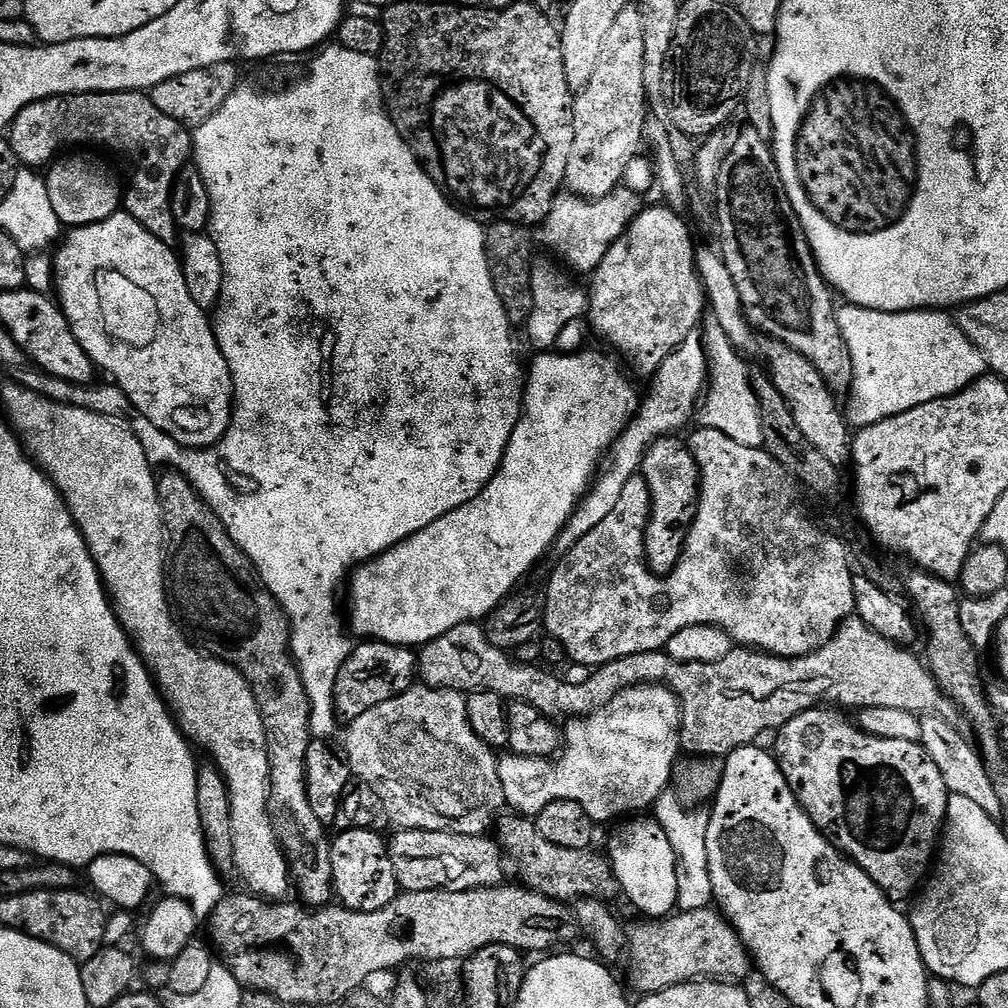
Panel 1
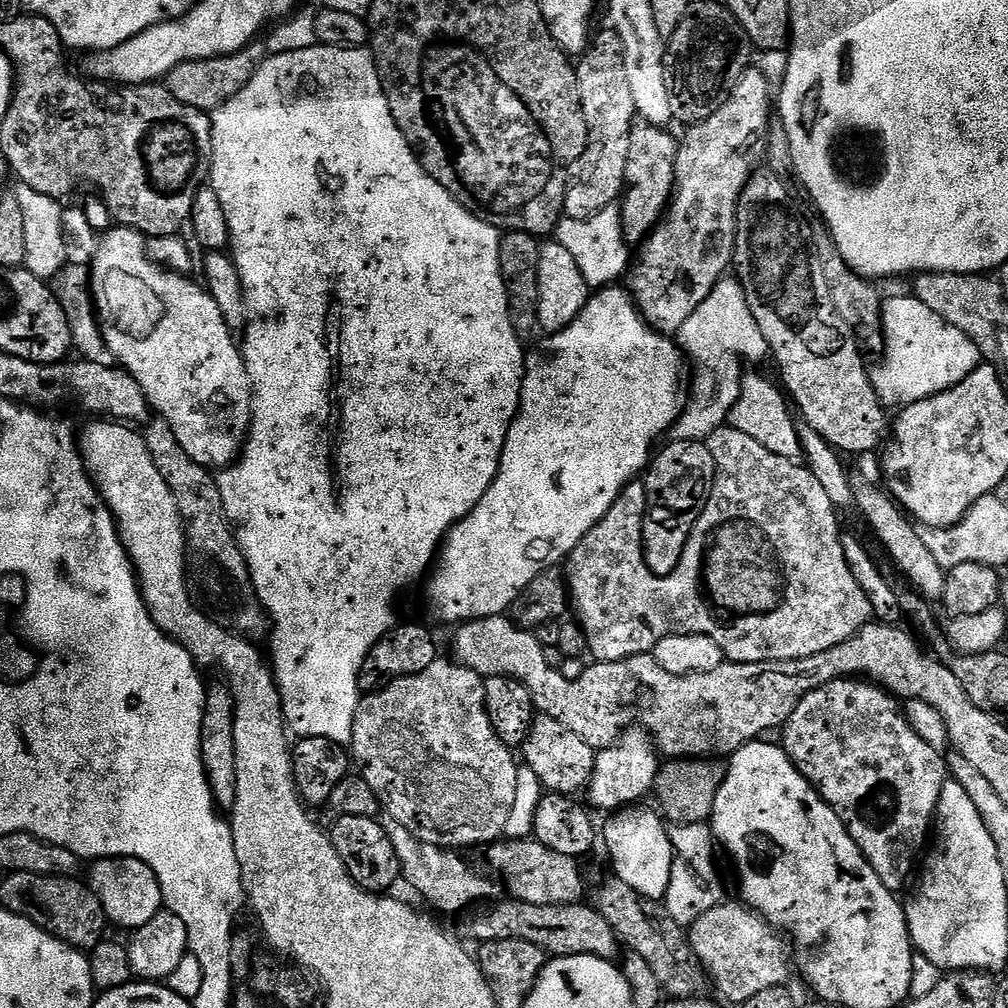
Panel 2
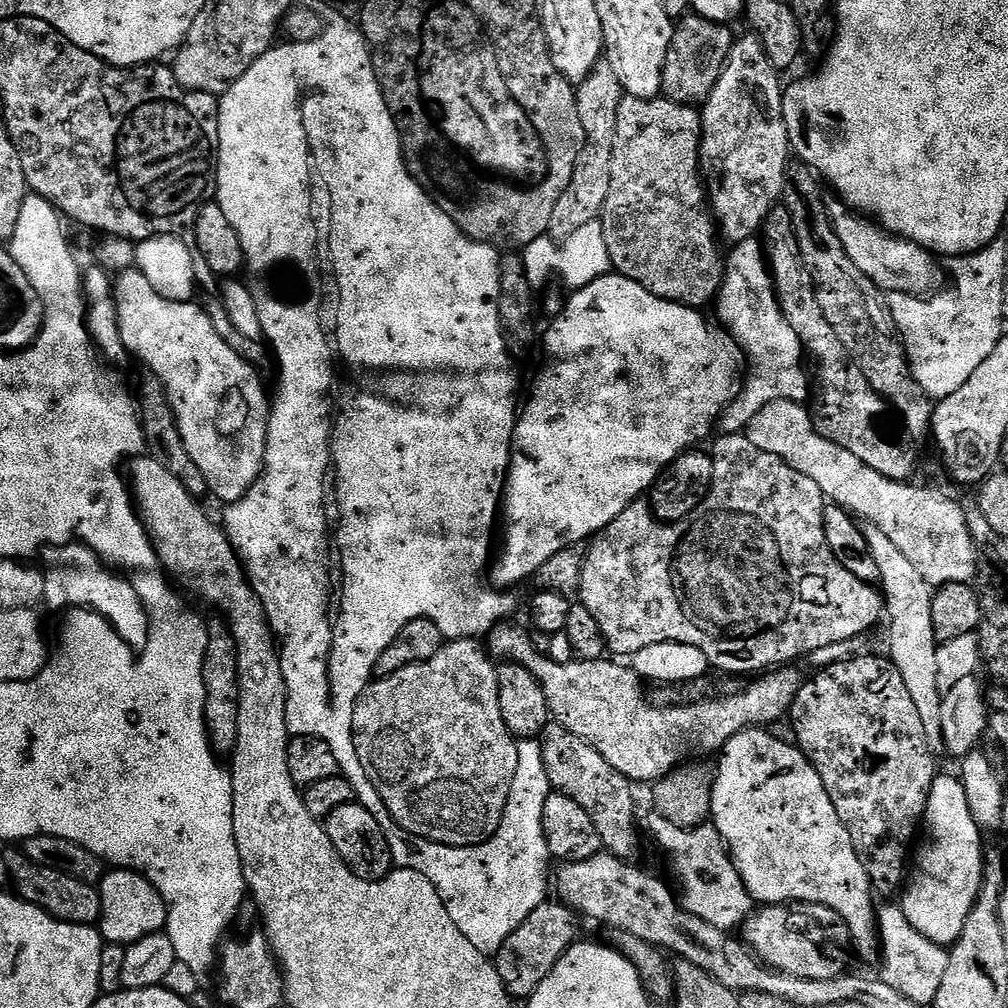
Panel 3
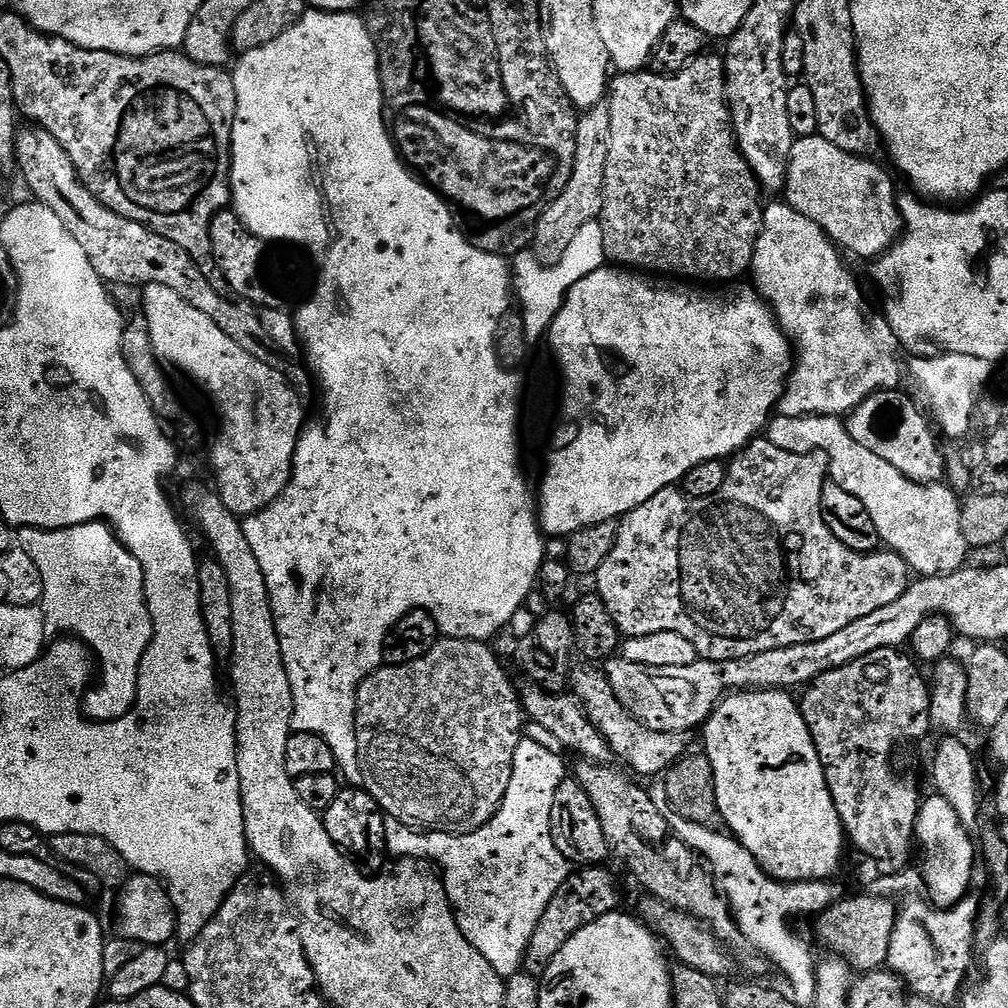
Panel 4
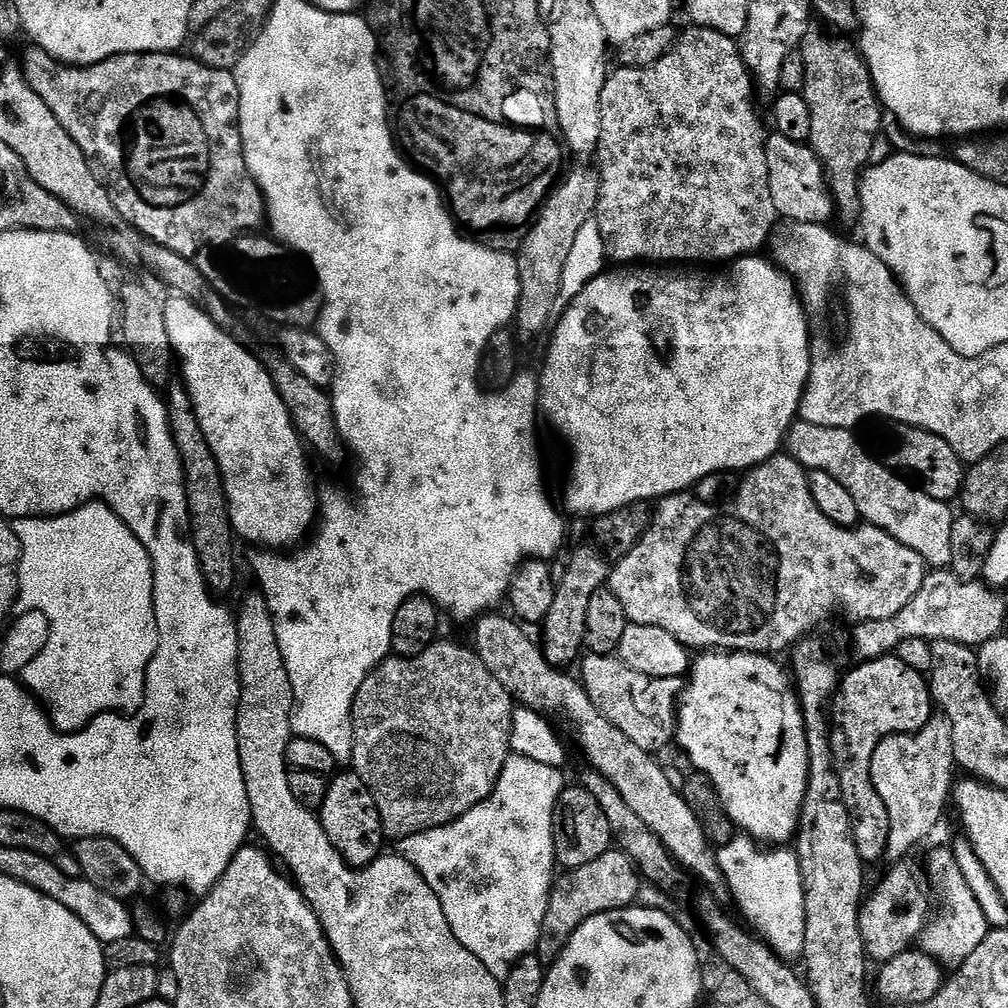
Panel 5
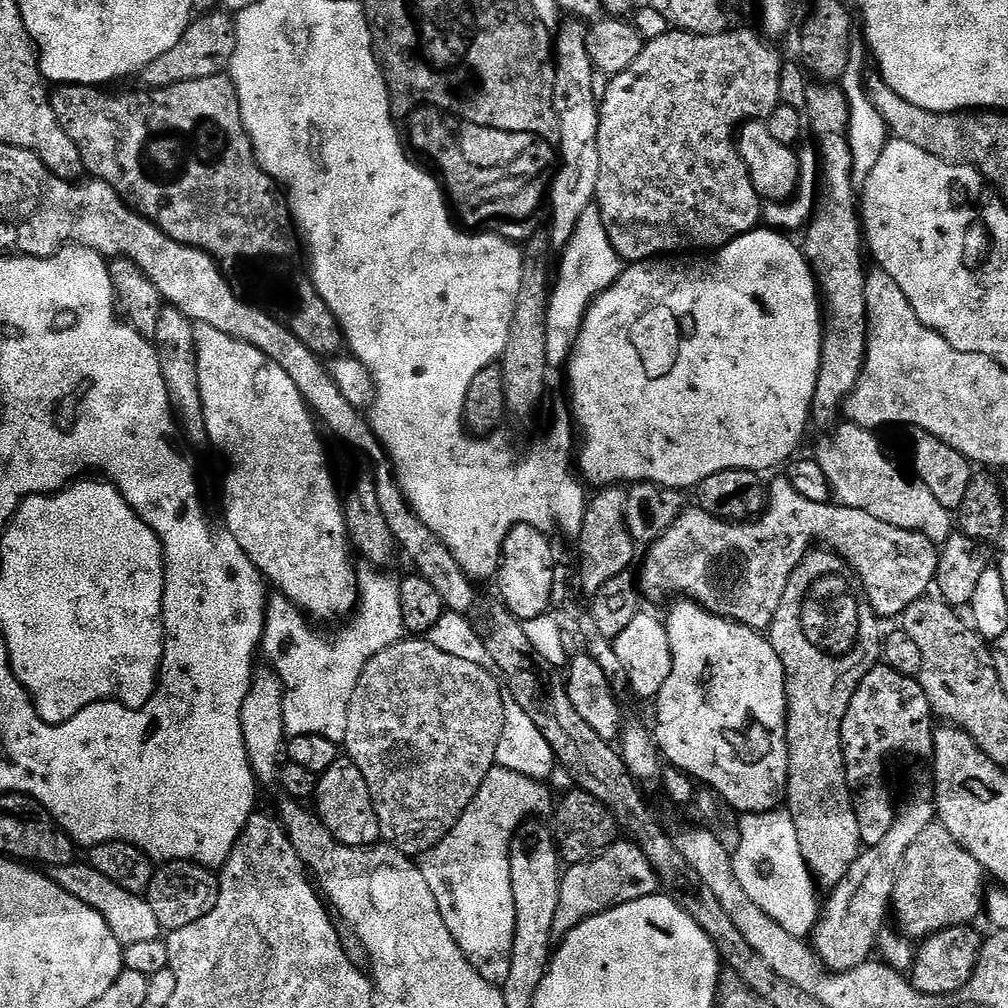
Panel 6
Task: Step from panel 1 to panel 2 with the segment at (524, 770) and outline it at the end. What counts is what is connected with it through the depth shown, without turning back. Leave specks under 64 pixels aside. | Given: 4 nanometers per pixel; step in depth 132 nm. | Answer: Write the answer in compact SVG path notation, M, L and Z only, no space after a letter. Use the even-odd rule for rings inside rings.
M633 726L620 733L616 743L611 748L601 748L596 753L596 765L592 781L588 783L586 796L592 799L591 807L612 808L608 810L619 810L632 805L640 800L644 795L653 791L658 761L658 749L653 737L649 736L643 728Z

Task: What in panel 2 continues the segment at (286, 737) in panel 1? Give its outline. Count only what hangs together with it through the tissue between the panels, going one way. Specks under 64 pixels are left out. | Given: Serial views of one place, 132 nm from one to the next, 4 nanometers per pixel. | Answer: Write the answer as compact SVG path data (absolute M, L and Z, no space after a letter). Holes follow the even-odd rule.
M159 418L147 421L148 429L142 435L146 442L146 450L150 450L150 458L154 458L154 466L158 466L158 474L170 488L174 502L178 506L178 514L184 523L184 562L187 575L190 577L190 591L193 600L213 620L225 628L245 638L256 638L269 631L268 613L256 597L252 578L248 575L248 564L240 547L236 545L233 529L228 517L224 515L222 494L218 494L216 476L209 469L203 468L174 438L167 422Z

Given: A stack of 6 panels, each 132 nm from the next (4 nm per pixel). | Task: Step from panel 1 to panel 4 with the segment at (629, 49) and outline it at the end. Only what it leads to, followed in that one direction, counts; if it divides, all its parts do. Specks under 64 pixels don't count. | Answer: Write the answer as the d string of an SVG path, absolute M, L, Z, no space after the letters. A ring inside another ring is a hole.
M601 102L587 109L576 122L576 145L574 146L574 170L570 174L570 182L566 182L566 190L550 202L550 206L541 214L532 232L530 252L533 252L535 263L549 268L562 262L562 254L566 254L570 242L574 242L578 230L586 226L586 222L600 219L602 210L602 190L606 182L606 158L610 150L610 110L607 103Z

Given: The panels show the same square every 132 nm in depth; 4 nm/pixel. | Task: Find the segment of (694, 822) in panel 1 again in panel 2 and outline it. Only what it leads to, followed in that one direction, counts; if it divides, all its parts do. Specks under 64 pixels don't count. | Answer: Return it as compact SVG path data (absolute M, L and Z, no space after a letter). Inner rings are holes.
M707 823L676 826L671 829L670 835L677 857L681 861L685 860L692 867L692 872L696 876L673 875L668 893L664 896L662 903L667 908L670 918L674 918L674 922L678 922L687 930L691 928L695 920L702 918L702 914L706 914L706 910L714 910L714 906L722 903L723 896L720 895L723 894L724 888L720 885L720 872L716 869L715 858L712 857L714 837Z

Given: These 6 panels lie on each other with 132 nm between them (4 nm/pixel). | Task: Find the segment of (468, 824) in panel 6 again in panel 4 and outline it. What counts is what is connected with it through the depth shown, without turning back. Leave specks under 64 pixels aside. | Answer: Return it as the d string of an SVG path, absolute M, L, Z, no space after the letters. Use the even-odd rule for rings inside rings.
M521 739L514 750L510 786L496 816L477 832L435 833L436 848L432 844L416 844L412 848L411 855L417 861L431 862L438 869L440 882L466 942L470 942L470 946L474 946L474 950L478 950L478 954L482 954L482 958L494 966L499 976L505 978L521 971L526 946L530 946L530 938L534 938L534 930L538 930L538 922L542 914L546 914L546 906L550 906L554 894L558 894L570 875L568 859L560 853L552 837L554 794L566 779L563 758L561 753L552 753L530 739Z

